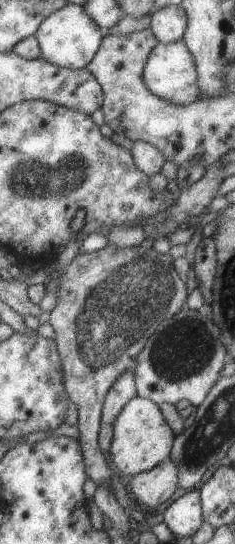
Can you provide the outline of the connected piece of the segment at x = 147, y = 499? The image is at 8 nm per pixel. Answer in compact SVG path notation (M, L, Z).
M167 459L150 471L125 479L124 483L136 497L136 503L146 511L163 510L178 492L179 468L174 460Z

